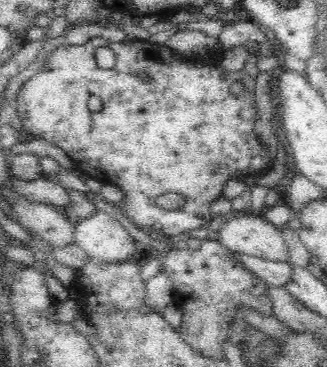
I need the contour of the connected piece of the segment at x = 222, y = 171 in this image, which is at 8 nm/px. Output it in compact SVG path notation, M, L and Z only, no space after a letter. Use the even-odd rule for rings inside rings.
M92 37L87 40L87 43L83 45L67 45L61 43L59 47L55 47L49 57L46 57L41 71L37 71L33 77L29 77L19 93L17 93L17 111L21 118L21 124L23 127L34 137L47 140L60 147L71 161L73 161L76 169L81 169L84 173L93 179L102 180L110 183L111 185L117 185L118 188L124 193L121 203L115 204L114 208L119 208L124 216L130 218L139 228L149 231L152 228L159 228L161 237L177 236L178 234L184 234L190 230L203 227L205 224L212 220L212 211L210 209L211 203L214 199L222 196L223 188L226 181L230 179L242 180L249 174L261 174L265 175L269 173L273 167L273 163L277 160L281 160L281 157L270 157L268 151L263 149L263 145L257 141L257 137L253 135L253 125L255 125L255 119L257 119L257 107L255 107L255 96L251 90L249 95L229 93L229 87L233 81L237 81L239 77L247 77L243 70L237 70L234 72L227 72L220 66L221 55L217 59L212 59L211 54L205 56L199 56L197 53L193 55L180 55L171 48L165 46L159 46L149 40L129 40L126 41L109 41L103 39L103 37ZM97 47L110 47L115 54L116 64L113 69L101 69L97 67L95 63L95 49ZM139 71L144 71L150 75L150 81L142 81L135 75ZM91 95L97 95L102 101L102 109L100 111L91 111L87 107L88 99ZM164 193L181 193L185 196L185 205L183 208L179 208L177 211L167 211L159 208L156 205L155 199L159 195Z

